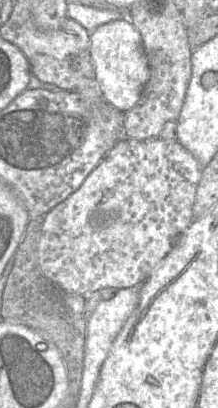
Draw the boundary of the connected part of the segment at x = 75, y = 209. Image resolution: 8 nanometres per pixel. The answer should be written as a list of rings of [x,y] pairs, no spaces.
[[[160,137],[120,139],[82,185],[44,215],[37,246],[42,273],[63,292],[82,296],[105,287],[119,290],[140,285],[193,222],[193,206],[201,174],[198,160],[178,141]]]

